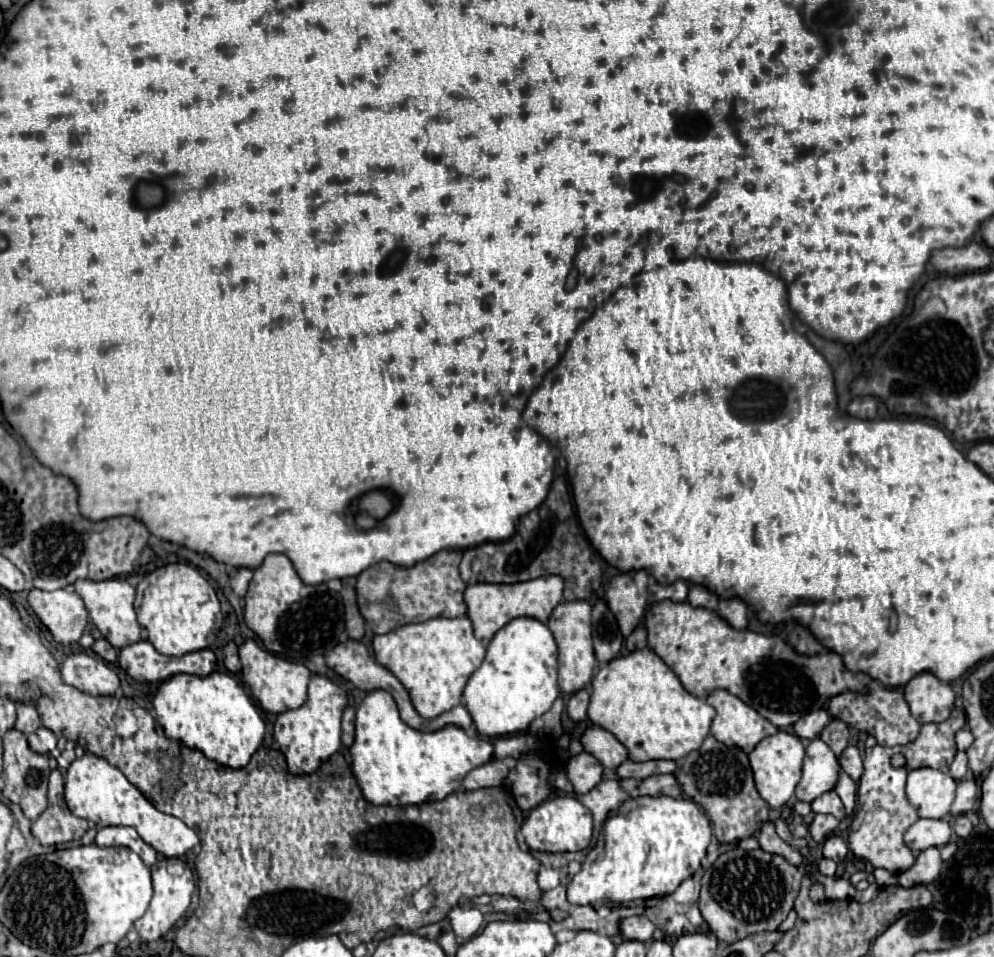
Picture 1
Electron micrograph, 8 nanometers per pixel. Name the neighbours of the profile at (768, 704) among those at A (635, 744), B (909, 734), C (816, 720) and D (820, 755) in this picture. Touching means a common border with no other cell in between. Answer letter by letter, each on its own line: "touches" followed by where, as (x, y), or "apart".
A: touches (675, 674)
B: touches (849, 690)
C: touches (807, 714)
D: apart

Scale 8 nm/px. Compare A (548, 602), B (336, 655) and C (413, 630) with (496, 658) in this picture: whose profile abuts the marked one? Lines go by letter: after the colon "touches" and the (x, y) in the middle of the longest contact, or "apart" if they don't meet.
A: touches (514, 618)
B: touches (468, 712)
C: touches (472, 673)

